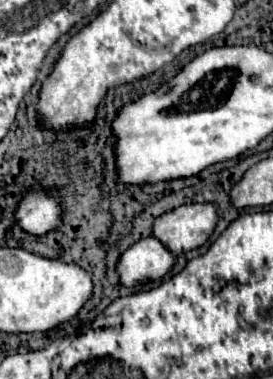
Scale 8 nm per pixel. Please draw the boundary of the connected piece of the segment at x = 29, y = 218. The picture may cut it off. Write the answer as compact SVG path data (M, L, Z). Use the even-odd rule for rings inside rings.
M46 189L28 191L16 211L20 227L32 235L46 235L54 231L60 221L60 203L46 193Z

